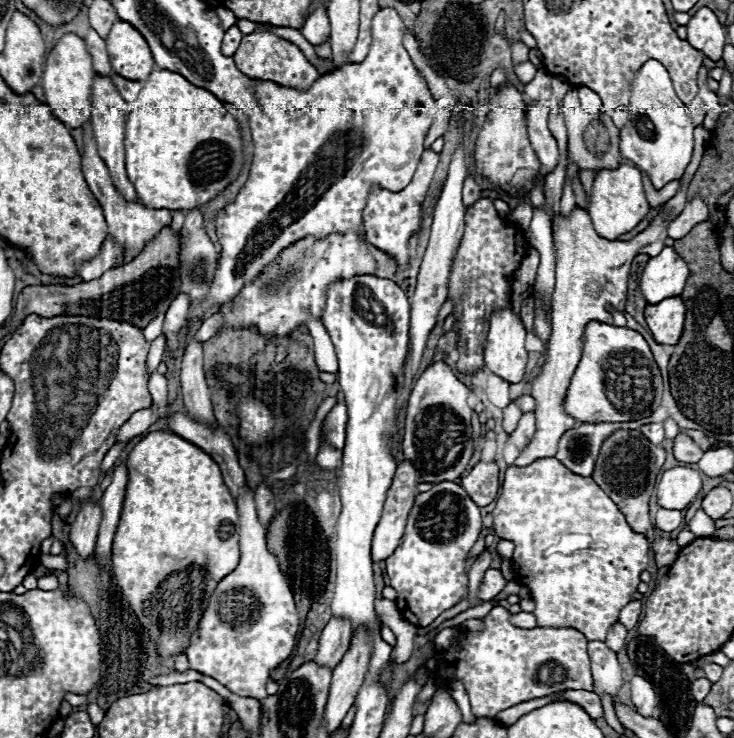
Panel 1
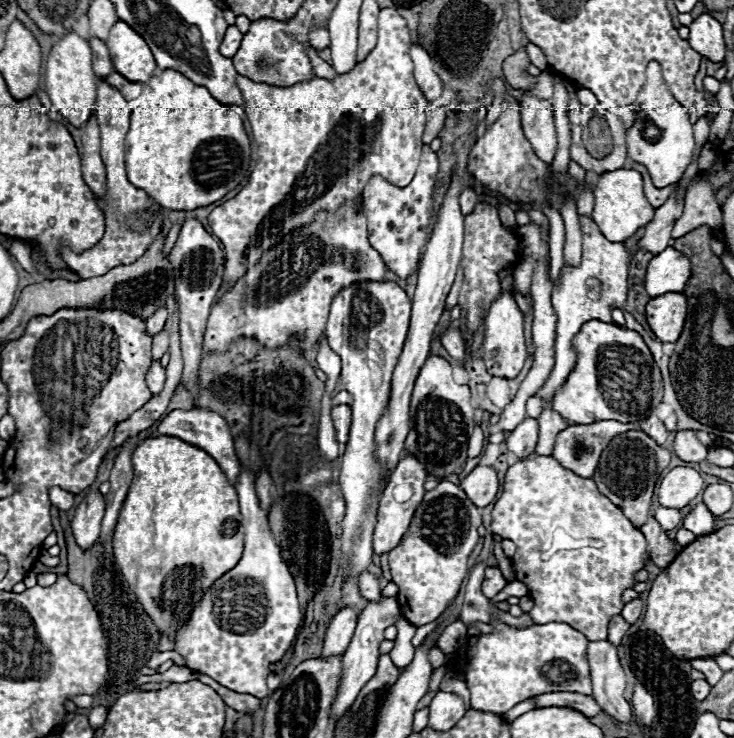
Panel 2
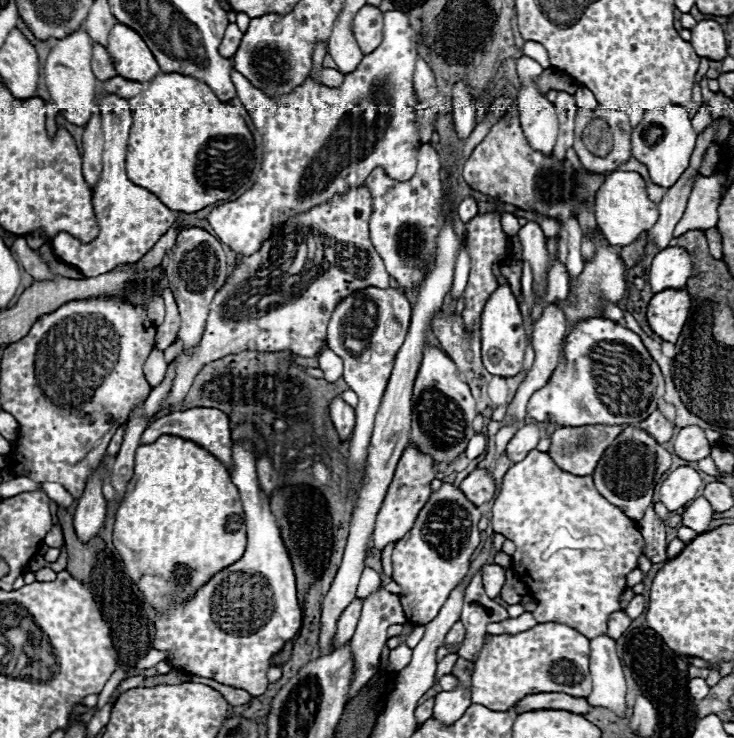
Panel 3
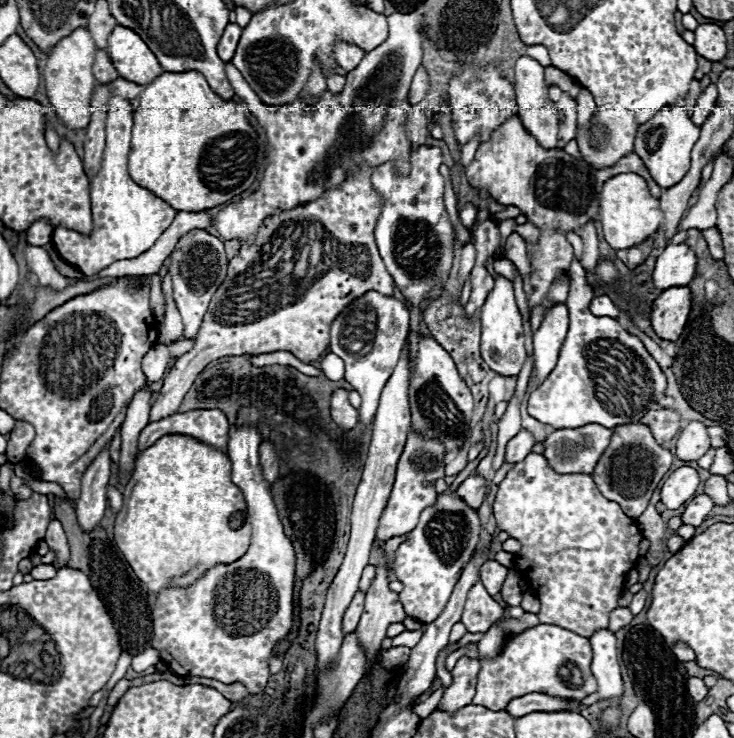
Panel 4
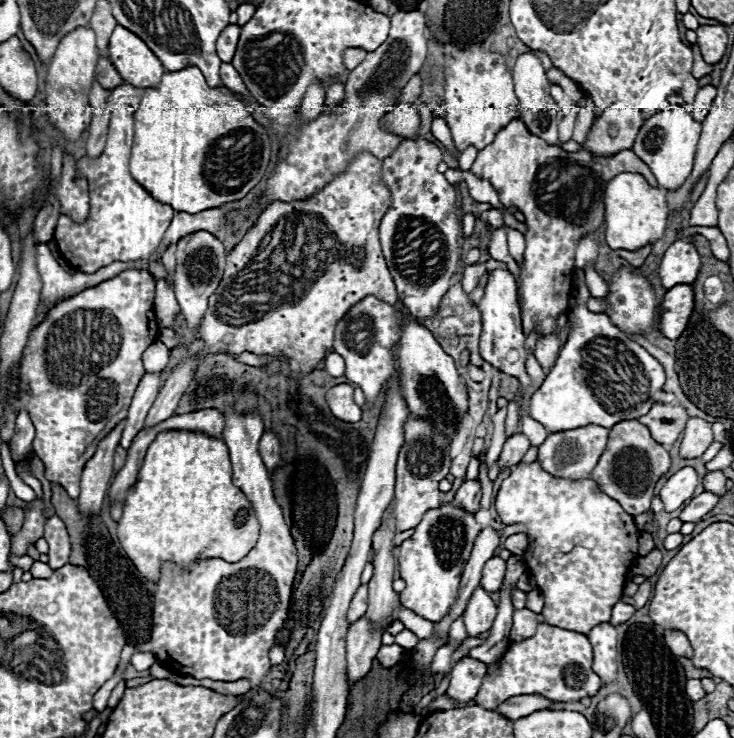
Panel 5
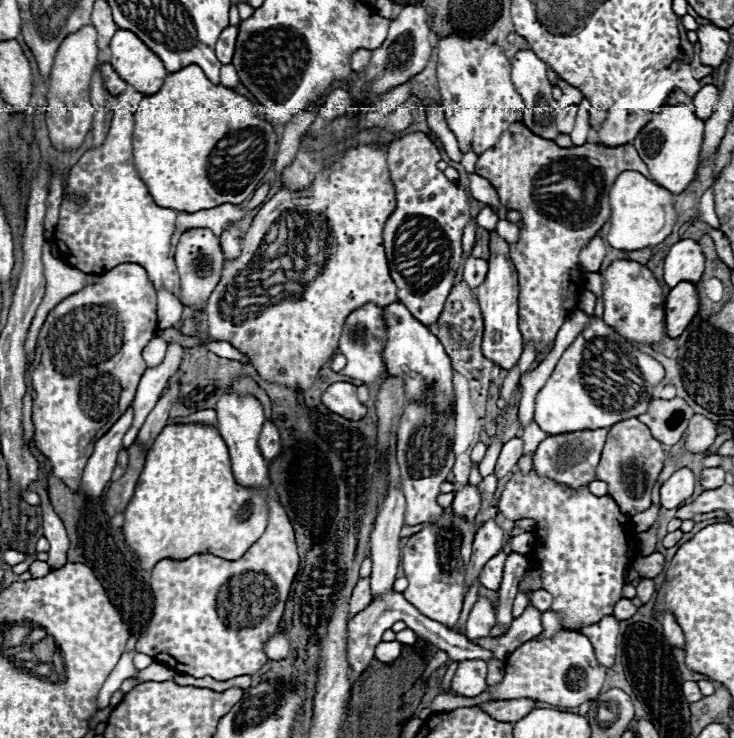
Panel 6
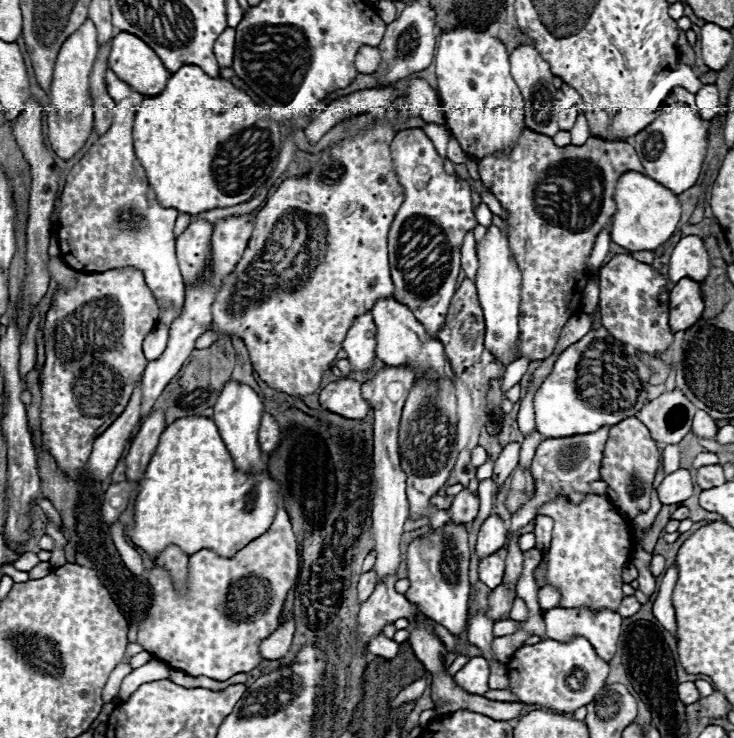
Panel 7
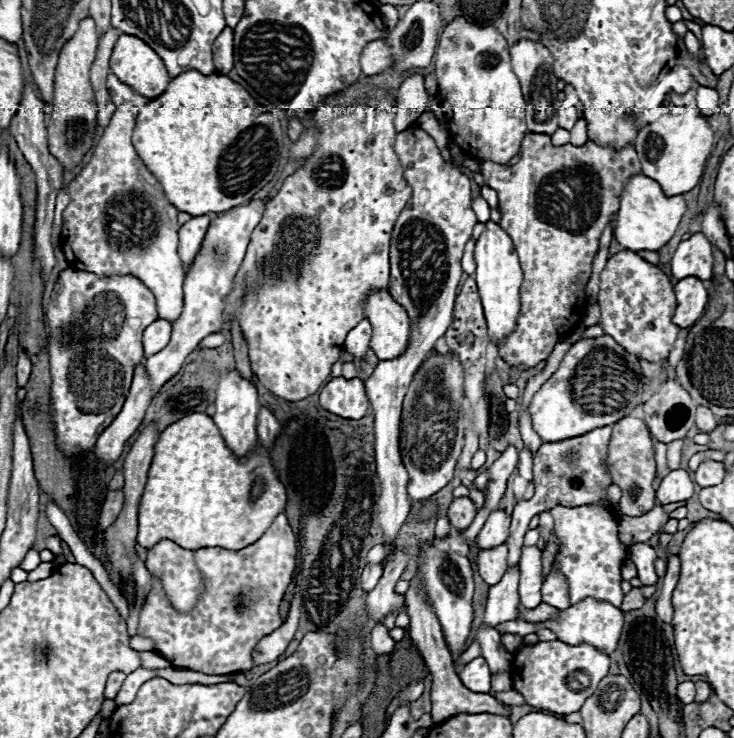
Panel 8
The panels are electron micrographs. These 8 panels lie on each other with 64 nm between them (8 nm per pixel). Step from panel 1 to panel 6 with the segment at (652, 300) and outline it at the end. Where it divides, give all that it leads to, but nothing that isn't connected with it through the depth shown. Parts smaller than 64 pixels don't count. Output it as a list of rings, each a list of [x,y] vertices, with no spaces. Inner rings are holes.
[[[684,238],[676,242],[664,260],[664,282],[674,288],[678,282],[698,282],[704,274],[706,258],[696,240]]]

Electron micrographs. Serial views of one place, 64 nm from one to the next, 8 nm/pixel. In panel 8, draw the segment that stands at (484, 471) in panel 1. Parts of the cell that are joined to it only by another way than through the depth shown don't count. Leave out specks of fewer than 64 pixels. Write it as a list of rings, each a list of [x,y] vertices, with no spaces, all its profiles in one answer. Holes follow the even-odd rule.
[[[456,498],[448,508],[448,520],[460,532],[470,526],[474,516],[476,516],[476,508],[470,498]]]

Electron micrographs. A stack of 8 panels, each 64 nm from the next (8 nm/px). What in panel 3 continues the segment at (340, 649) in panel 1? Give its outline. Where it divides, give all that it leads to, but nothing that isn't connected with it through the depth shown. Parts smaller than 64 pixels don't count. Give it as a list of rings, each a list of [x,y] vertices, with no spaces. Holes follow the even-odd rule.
[[[354,598],[352,604],[342,612],[342,616],[338,620],[338,632],[336,632],[334,648],[344,646],[352,638],[352,634],[356,630],[356,624],[360,620],[360,612],[362,612],[362,598]]]

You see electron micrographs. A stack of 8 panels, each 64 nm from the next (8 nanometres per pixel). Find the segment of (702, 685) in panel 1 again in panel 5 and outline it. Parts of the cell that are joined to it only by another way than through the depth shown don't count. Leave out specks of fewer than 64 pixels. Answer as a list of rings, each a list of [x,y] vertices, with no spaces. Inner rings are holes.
[[[688,680],[688,682],[686,682],[686,694],[688,694],[688,698],[694,700],[694,702],[706,696],[706,692],[702,690],[700,680]]]

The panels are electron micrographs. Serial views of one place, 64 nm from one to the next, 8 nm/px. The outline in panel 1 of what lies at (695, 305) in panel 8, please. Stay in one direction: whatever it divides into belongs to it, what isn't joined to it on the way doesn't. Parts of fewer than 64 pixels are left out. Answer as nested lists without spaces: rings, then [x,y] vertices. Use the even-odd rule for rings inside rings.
[[[670,296],[658,304],[648,304],[644,314],[658,344],[676,344],[680,340],[686,314],[686,306],[680,296]]]

